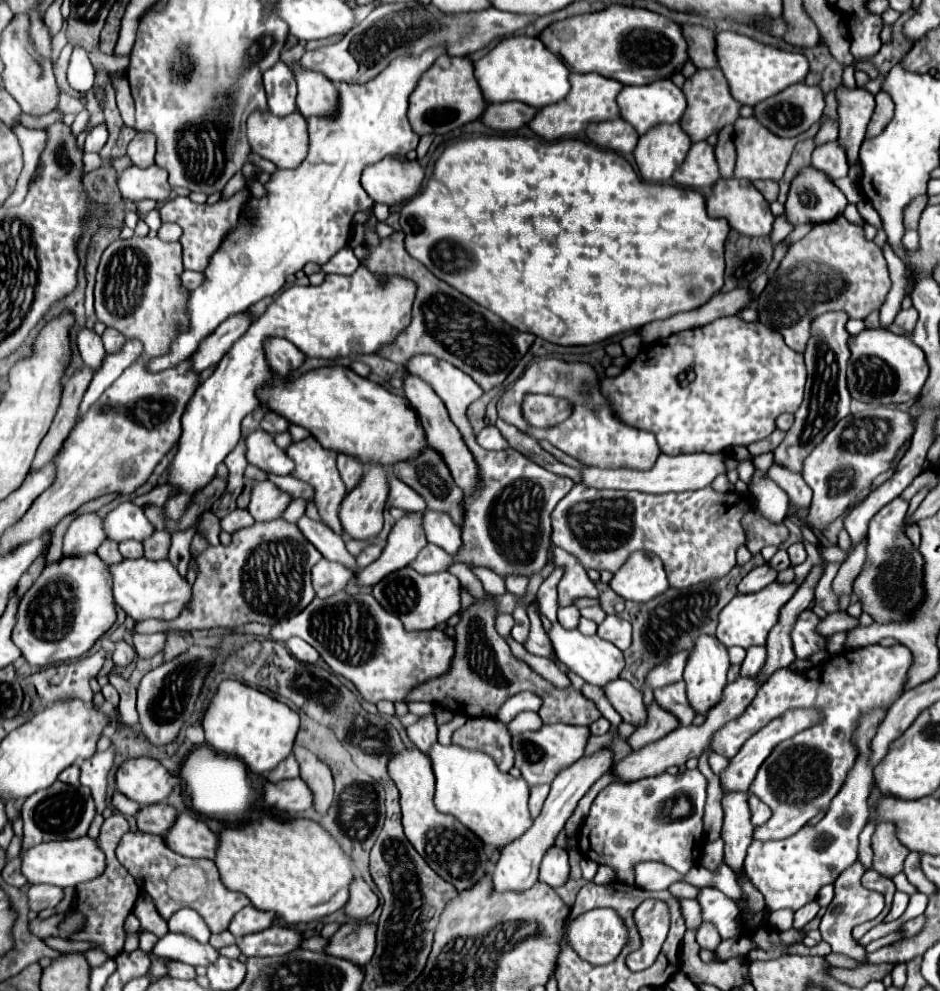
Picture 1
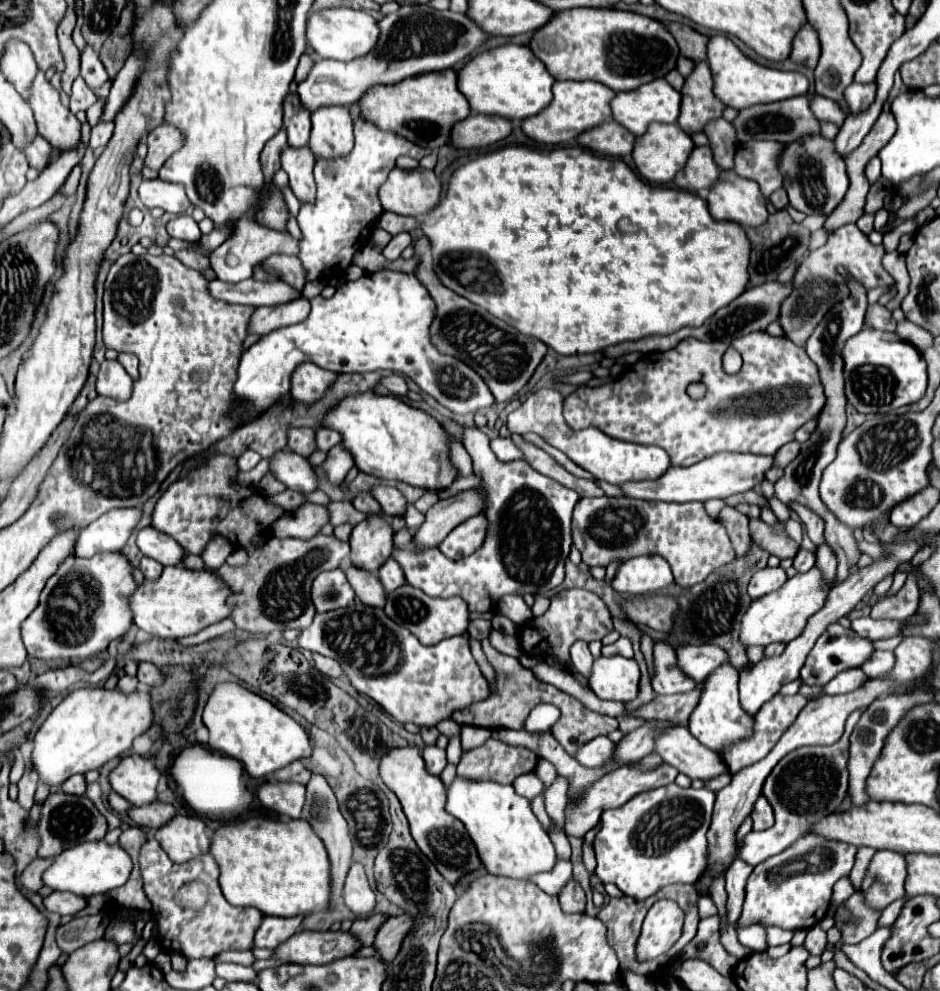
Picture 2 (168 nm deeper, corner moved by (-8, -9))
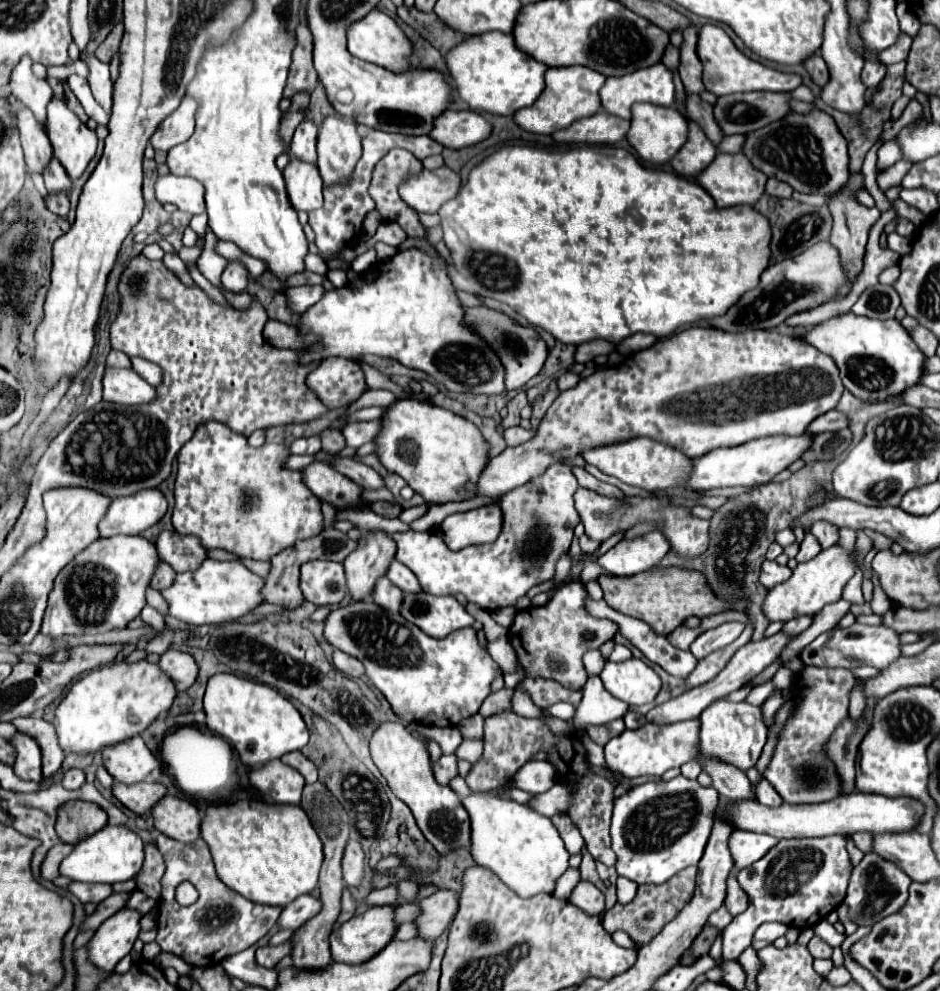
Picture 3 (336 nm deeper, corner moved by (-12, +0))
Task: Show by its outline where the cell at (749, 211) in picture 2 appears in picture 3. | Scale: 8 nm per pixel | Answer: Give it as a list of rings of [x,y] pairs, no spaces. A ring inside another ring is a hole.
[[[719,153],[709,167],[697,177],[697,183],[715,199],[717,207],[733,207],[733,205],[755,205],[765,191],[767,177],[765,173],[753,169],[751,161],[743,153]]]

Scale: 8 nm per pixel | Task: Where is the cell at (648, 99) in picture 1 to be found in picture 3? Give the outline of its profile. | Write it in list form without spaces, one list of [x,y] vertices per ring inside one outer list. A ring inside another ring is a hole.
[[[657,63],[657,65],[647,67],[647,69],[637,69],[635,73],[629,73],[629,75],[607,77],[605,85],[599,91],[599,99],[601,99],[601,107],[605,113],[613,113],[613,115],[629,121],[633,103],[647,101],[647,103],[665,105],[665,107],[673,105],[675,103],[675,85],[673,85],[671,71],[663,63]]]

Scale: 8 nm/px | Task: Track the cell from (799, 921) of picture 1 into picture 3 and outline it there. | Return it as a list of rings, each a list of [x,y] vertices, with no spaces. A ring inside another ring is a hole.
[[[813,937],[811,941],[809,941],[809,953],[813,955],[813,957],[819,957],[819,959],[831,959],[831,953],[833,953],[833,949],[823,941],[823,939],[819,939],[819,937]]]

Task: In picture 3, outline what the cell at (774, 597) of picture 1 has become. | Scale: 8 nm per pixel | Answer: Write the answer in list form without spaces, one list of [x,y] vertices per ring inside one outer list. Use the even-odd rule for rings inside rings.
[[[833,545],[831,549],[821,551],[807,563],[799,563],[793,571],[791,579],[773,587],[763,603],[763,611],[769,621],[789,621],[799,615],[815,615],[825,605],[841,599],[843,587],[859,569],[859,549],[843,549],[841,545]]]

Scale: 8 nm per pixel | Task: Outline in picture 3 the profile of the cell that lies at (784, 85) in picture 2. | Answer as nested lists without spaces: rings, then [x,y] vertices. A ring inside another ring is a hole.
[[[703,25],[699,29],[697,41],[697,55],[703,63],[703,85],[707,91],[715,95],[729,95],[729,93],[743,93],[743,91],[779,91],[789,93],[801,85],[801,77],[793,73],[781,73],[769,69],[749,57],[745,57],[729,39],[729,35],[717,25]]]

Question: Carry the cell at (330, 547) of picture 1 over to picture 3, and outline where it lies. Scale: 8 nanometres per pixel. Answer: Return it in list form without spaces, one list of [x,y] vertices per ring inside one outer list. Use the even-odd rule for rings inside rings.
[[[381,577],[375,585],[373,601],[377,601],[377,605],[381,605],[383,609],[391,613],[399,613],[401,603],[403,603],[403,591],[397,589],[387,577]]]

